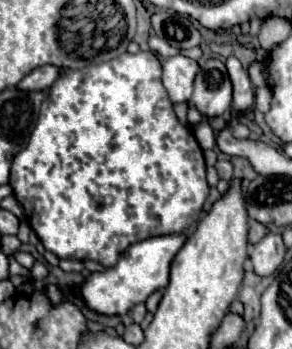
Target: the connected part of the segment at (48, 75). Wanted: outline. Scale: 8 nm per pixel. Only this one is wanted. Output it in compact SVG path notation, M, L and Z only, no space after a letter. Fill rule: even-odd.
M41 66L39 70L33 70L27 78L23 78L23 82L19 82L17 88L21 88L21 90L49 90L61 74L63 74L63 68L59 68L59 66Z

